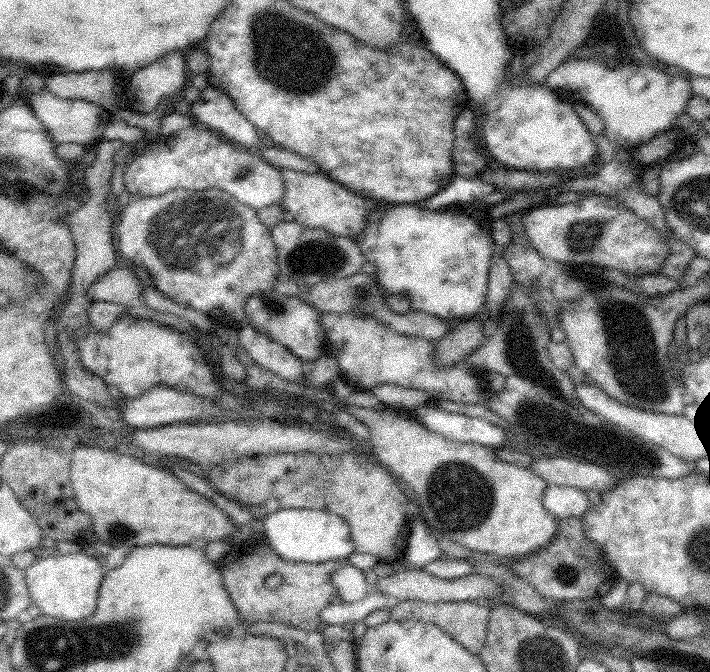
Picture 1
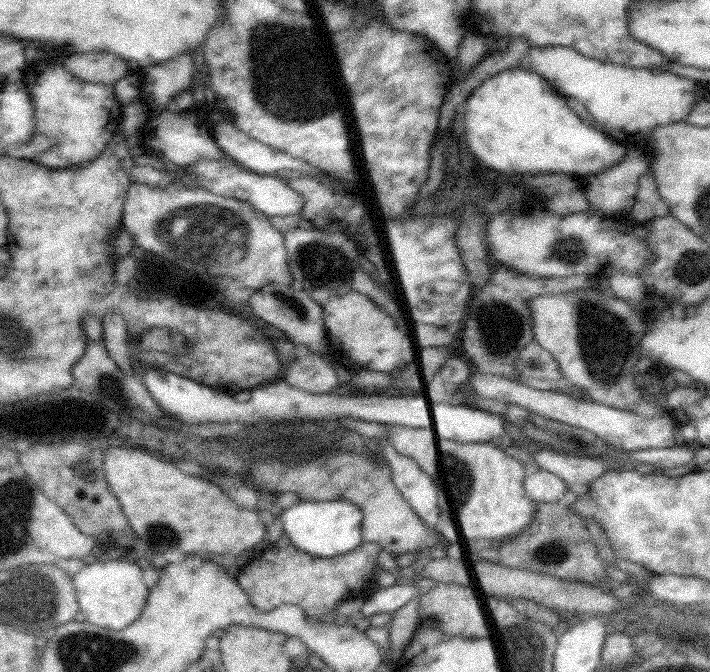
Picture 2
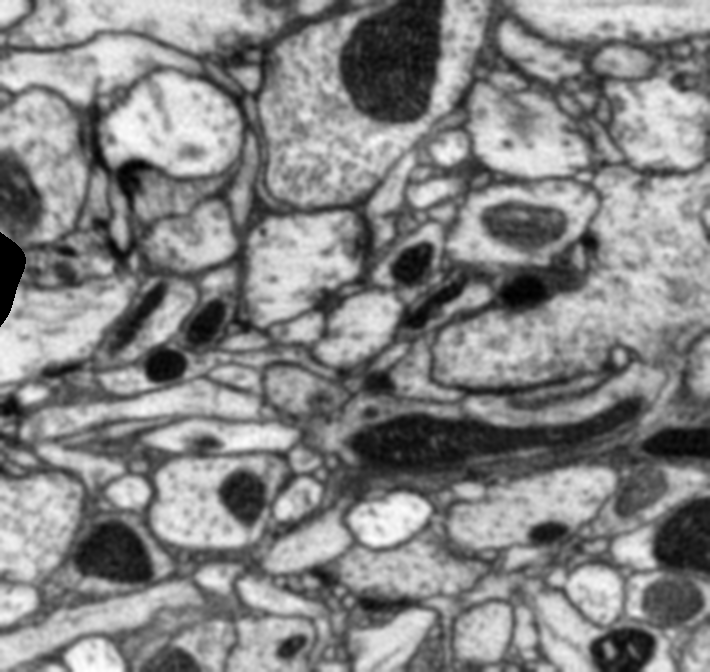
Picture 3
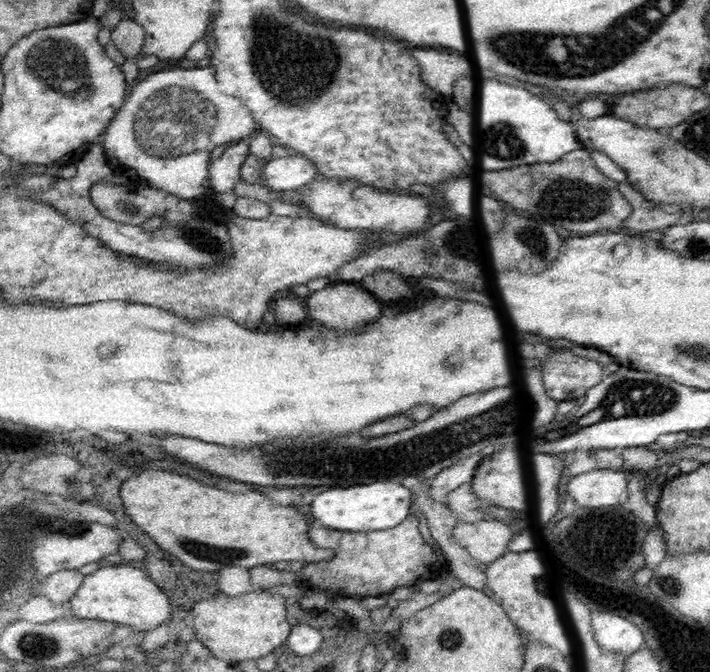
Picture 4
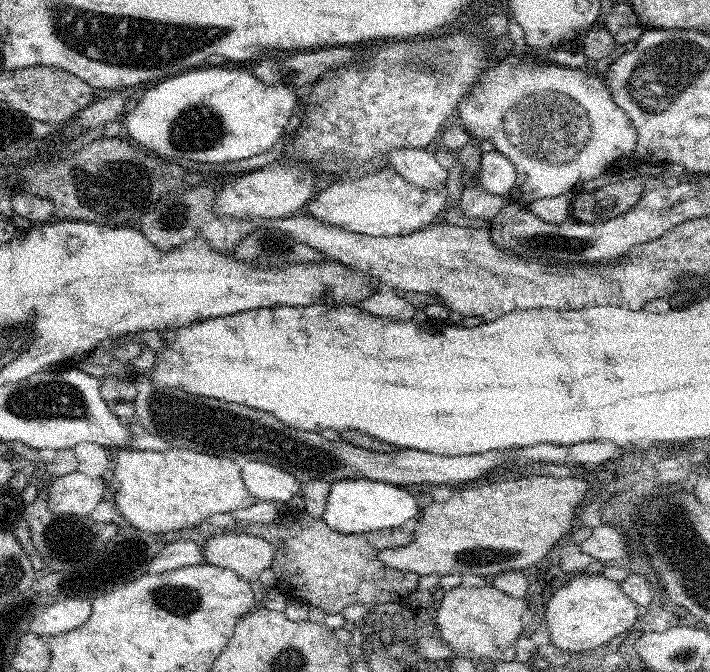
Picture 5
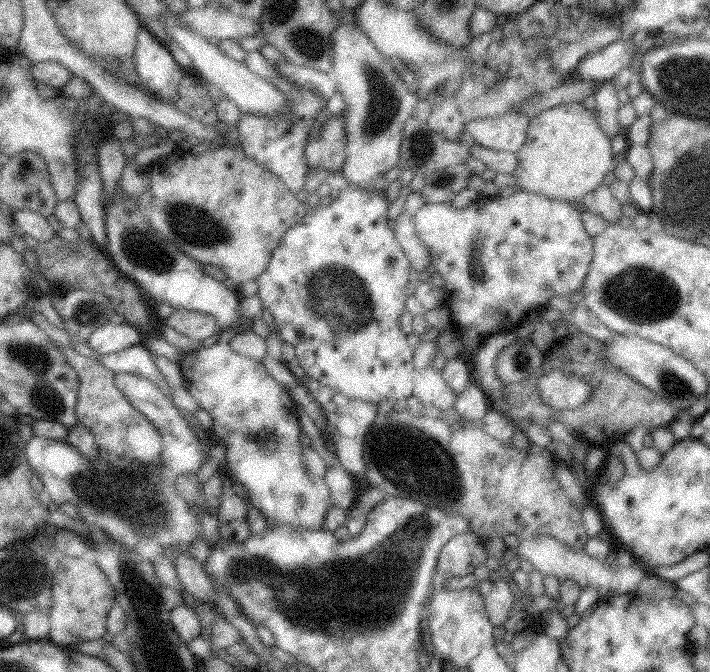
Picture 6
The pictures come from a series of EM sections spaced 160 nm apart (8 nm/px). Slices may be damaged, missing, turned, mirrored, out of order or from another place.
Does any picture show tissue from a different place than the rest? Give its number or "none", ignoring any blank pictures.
6

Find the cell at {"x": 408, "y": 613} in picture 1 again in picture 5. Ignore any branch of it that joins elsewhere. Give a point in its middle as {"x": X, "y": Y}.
{"x": 270, "y": 665}

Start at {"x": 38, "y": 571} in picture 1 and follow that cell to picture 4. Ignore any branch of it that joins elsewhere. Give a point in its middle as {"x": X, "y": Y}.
{"x": 124, "y": 595}

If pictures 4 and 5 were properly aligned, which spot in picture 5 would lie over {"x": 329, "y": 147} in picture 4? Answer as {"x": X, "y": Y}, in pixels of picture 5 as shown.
{"x": 389, "y": 151}

